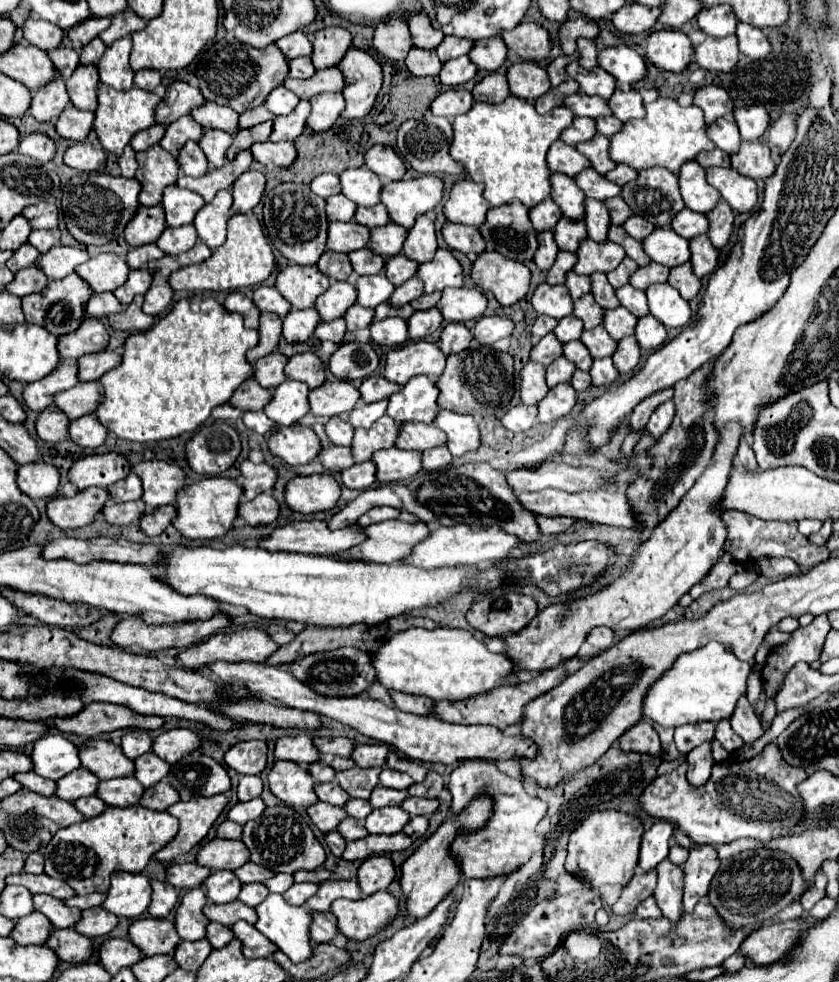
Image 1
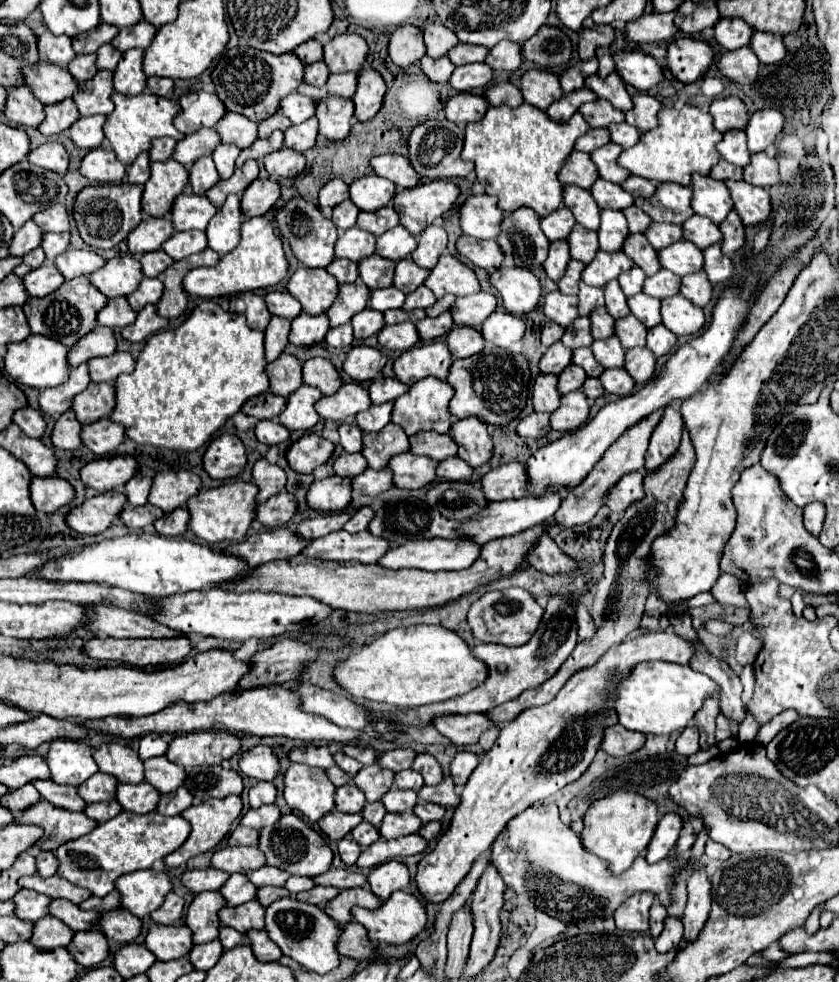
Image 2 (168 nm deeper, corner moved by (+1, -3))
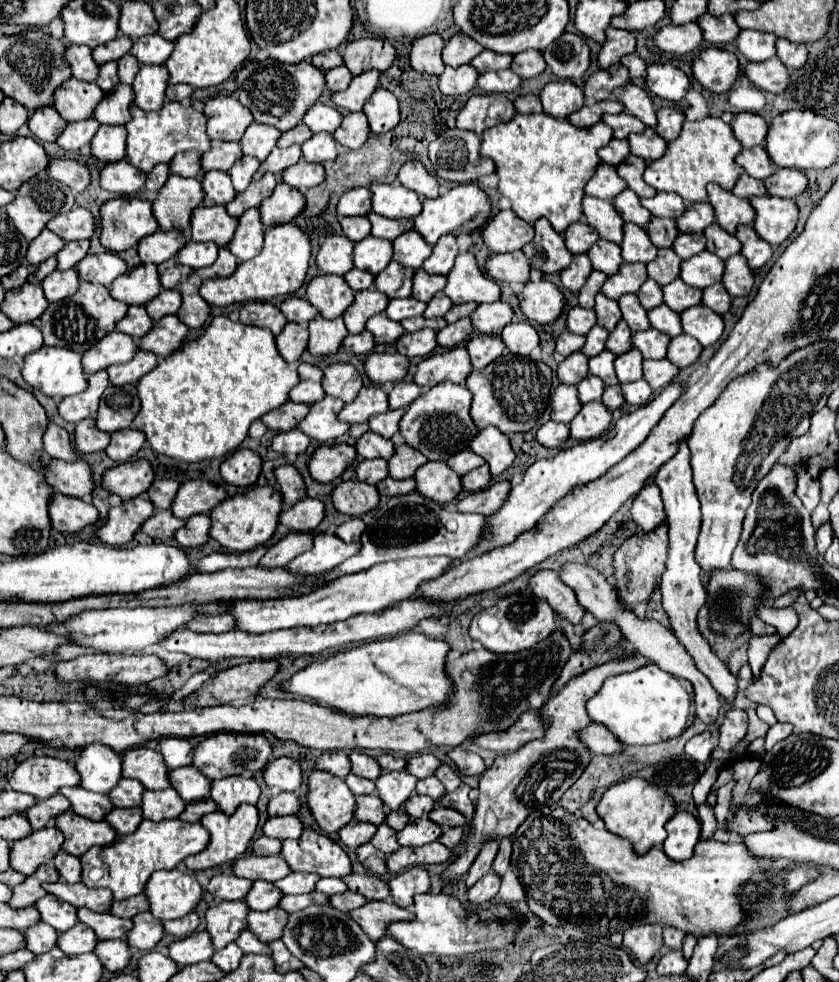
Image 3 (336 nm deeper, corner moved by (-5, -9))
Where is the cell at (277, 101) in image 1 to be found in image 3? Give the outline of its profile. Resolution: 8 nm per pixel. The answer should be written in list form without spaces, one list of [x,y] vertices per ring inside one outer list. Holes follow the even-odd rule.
[[[313,104],[305,116],[303,116],[303,124],[311,130],[311,132],[333,132],[339,124],[341,124],[343,114],[327,104]]]

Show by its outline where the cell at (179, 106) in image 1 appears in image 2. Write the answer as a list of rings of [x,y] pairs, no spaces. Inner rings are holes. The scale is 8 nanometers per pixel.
[[[189,92],[181,98],[183,112],[175,118],[175,126],[183,134],[193,134],[201,128],[213,128],[225,114],[227,108],[217,98],[217,94],[209,92]]]

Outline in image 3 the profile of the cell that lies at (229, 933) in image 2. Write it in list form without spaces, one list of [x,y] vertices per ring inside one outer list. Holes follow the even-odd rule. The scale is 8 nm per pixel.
[[[243,930],[241,936],[239,936],[239,940],[235,940],[235,944],[243,950],[243,954],[249,954],[249,952],[263,954],[263,952],[267,952],[267,944],[263,944],[261,940],[257,940],[249,930]]]

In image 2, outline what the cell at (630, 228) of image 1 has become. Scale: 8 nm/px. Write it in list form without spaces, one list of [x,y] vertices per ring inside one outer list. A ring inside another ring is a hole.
[[[653,222],[653,226],[649,226],[645,236],[649,238],[655,250],[661,250],[661,248],[671,246],[673,242],[683,240],[683,228],[677,224],[655,224]]]

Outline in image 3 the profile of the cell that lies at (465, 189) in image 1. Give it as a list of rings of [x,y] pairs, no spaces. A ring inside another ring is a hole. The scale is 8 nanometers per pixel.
[[[501,210],[485,222],[481,238],[491,252],[513,252],[531,242],[533,226],[515,216],[513,210]]]

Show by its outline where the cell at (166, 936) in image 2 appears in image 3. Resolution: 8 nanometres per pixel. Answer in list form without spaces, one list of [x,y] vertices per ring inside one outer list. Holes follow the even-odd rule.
[[[193,932],[191,936],[169,944],[169,958],[175,960],[179,966],[189,966],[201,960],[209,960],[213,952],[215,950],[211,946],[211,936],[207,932]]]

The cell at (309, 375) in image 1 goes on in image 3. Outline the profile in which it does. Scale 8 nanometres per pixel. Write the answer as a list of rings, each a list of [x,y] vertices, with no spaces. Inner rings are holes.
[[[331,364],[323,370],[323,390],[329,396],[351,402],[355,400],[361,386],[363,378],[351,364]]]

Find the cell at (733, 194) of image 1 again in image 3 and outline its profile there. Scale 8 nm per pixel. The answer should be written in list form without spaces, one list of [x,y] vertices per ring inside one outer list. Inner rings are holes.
[[[765,194],[765,196],[751,196],[749,204],[755,208],[753,228],[769,244],[779,246],[795,230],[797,206],[793,200]]]

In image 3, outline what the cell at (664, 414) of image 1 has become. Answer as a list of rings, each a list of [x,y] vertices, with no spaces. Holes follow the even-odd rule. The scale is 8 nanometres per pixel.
[[[683,440],[683,444],[679,444],[679,452],[671,460],[667,460],[667,464],[663,464],[659,468],[659,472],[655,474],[655,484],[661,490],[665,514],[669,520],[669,558],[667,558],[665,574],[661,578],[663,608],[669,616],[671,630],[675,632],[677,640],[683,644],[687,654],[693,658],[697,670],[703,672],[709,678],[711,686],[723,696],[723,700],[731,704],[737,696],[737,676],[733,676],[731,670],[727,668],[727,664],[717,654],[713,654],[709,642],[701,636],[701,632],[697,628],[697,612],[705,604],[707,596],[705,596],[703,582],[701,582],[701,568],[693,556],[693,550],[697,544],[697,534],[701,528],[701,510],[699,510],[699,500],[697,500],[695,488],[693,488],[693,480],[691,480],[689,460],[691,460],[691,452],[689,452],[687,442]]]

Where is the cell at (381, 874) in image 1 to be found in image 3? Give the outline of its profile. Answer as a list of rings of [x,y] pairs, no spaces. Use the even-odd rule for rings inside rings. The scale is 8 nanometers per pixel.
[[[421,866],[407,868],[389,880],[391,888],[391,902],[399,904],[401,908],[411,906],[413,896],[429,890],[429,876]]]

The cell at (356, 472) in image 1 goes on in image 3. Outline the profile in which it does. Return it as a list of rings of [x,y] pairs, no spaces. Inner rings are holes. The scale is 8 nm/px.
[[[385,478],[377,484],[377,492],[381,496],[401,496],[407,492],[415,492],[415,480],[395,480],[395,478]]]

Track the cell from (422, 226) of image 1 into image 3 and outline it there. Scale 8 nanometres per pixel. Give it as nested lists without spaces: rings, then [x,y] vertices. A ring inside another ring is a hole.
[[[451,234],[441,236],[437,240],[437,244],[433,246],[431,256],[425,260],[423,270],[429,274],[449,274],[449,270],[453,268],[455,256],[457,256],[455,236],[451,236]]]

